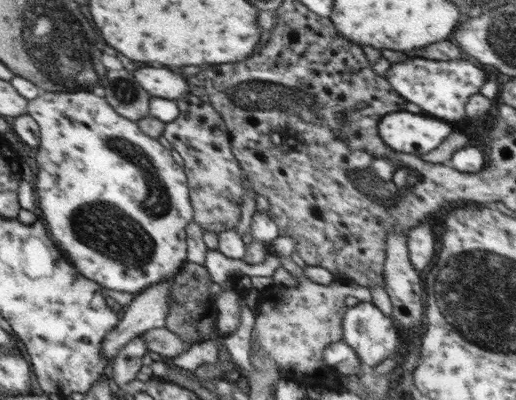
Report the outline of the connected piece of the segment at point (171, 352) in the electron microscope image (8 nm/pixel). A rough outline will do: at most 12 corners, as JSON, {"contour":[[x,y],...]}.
{"contour":[[166,326],[141,334],[147,351],[165,359],[191,347]]}

